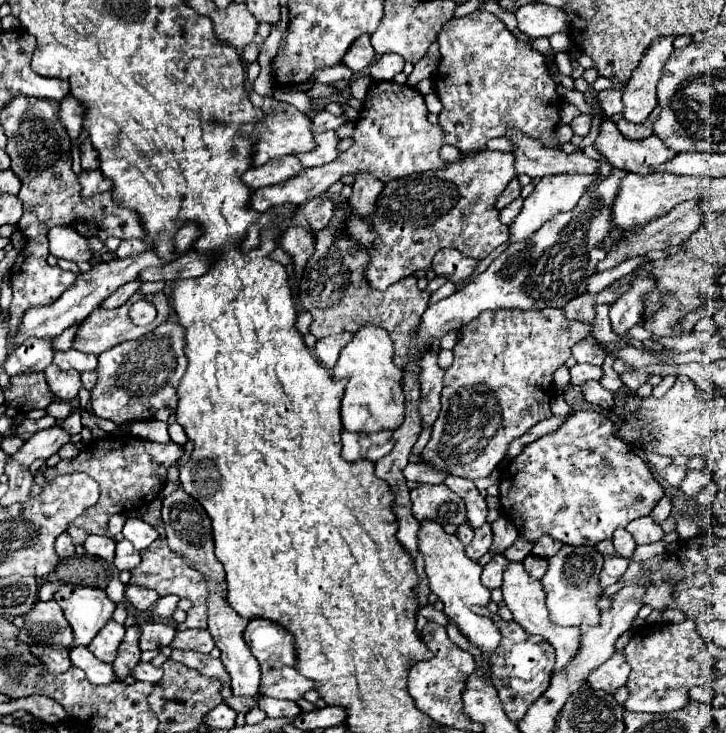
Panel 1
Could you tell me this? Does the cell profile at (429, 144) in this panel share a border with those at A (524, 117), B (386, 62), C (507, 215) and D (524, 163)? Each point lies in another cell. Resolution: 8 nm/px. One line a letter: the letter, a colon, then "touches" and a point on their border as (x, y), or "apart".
A: touches (442, 133)
B: touches (380, 80)
C: apart
D: apart

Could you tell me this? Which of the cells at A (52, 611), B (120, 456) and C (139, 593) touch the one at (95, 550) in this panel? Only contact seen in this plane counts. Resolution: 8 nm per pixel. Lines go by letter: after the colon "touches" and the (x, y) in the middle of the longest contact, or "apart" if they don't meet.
A: apart
B: touches (93, 535)
C: apart

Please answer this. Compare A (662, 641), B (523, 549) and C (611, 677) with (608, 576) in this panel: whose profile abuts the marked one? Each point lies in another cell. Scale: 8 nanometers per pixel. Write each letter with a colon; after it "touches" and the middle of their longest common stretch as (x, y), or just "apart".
A: apart
B: apart
C: apart

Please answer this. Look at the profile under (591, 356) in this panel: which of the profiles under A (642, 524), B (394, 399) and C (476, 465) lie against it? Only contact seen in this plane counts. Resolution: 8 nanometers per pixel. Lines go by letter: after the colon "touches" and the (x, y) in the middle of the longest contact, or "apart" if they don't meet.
A: apart
B: apart
C: touches (577, 342)

